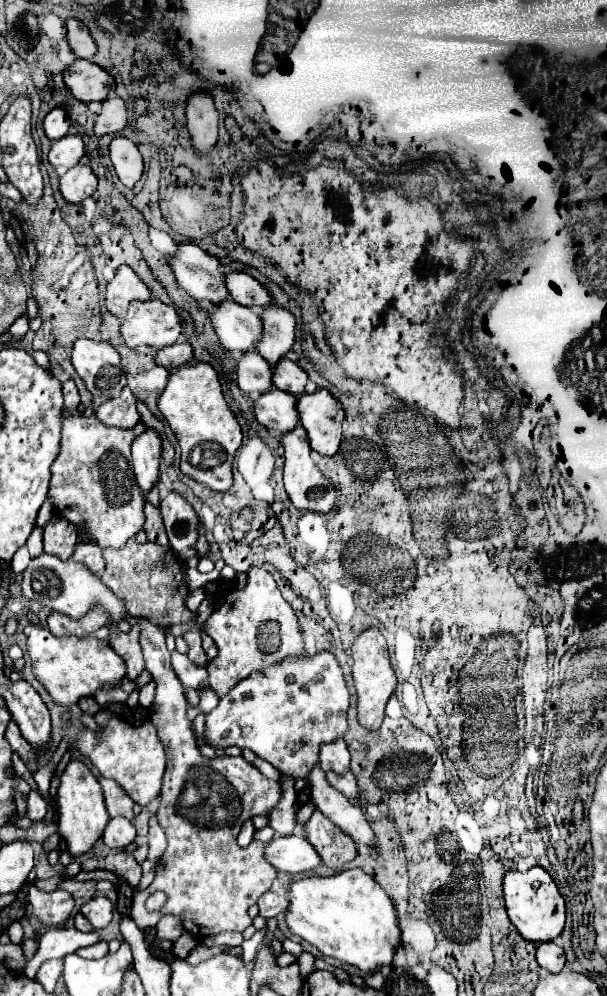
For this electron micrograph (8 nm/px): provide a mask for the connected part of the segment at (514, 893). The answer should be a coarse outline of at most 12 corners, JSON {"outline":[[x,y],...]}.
{"outline":[[542,866],[504,876],[512,924],[540,944],[560,936],[564,898]]}

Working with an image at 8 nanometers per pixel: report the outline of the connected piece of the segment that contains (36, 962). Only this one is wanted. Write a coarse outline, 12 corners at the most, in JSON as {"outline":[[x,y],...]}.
{"outline":[[50,928],[34,958],[26,962],[26,976],[48,958],[64,958],[82,946],[98,942],[98,932]]}

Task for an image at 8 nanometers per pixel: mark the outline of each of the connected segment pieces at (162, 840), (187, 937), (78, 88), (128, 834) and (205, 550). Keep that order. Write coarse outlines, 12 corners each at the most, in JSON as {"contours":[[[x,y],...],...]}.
{"contours":[[[156,816],[150,818],[150,852],[152,864],[166,850],[166,834]],[[185,932],[173,943],[171,953],[185,959],[197,940]],[[90,60],[64,70],[82,102],[102,102],[116,90],[112,74]],[[124,816],[108,822],[102,840],[110,848],[126,848],[136,828]],[[198,524],[196,554],[198,558],[210,554],[206,528]]]}

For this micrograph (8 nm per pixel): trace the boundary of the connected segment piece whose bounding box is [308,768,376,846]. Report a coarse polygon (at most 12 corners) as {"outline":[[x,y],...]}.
{"outline":[[308,776],[316,808],[356,844],[376,846],[360,806],[326,782]]}

